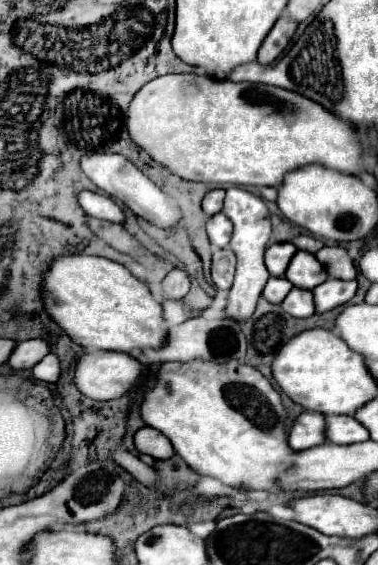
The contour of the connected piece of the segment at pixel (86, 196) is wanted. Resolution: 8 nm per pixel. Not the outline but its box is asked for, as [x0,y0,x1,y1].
[78,190,124,222]

